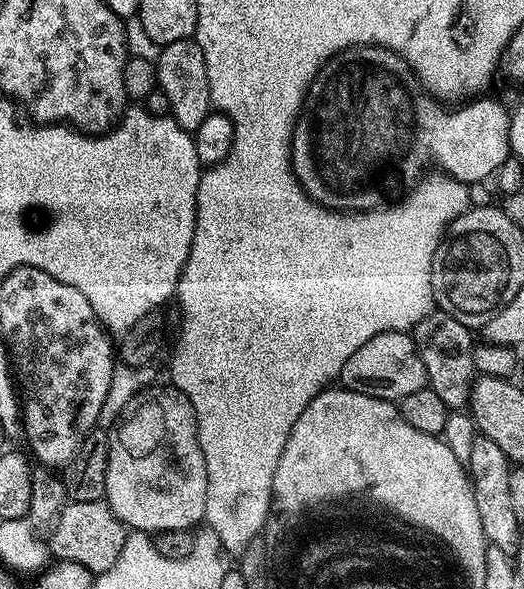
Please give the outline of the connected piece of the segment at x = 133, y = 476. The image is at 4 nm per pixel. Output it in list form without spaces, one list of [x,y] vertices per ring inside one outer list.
[[[140,387],[131,399],[130,411],[118,421],[115,434],[113,432],[110,435],[107,449],[105,502],[126,527],[148,534],[182,528],[194,529],[204,519],[207,501],[207,471],[199,445],[195,411],[189,398],[185,398],[185,394],[181,394],[178,388],[166,387]]]

